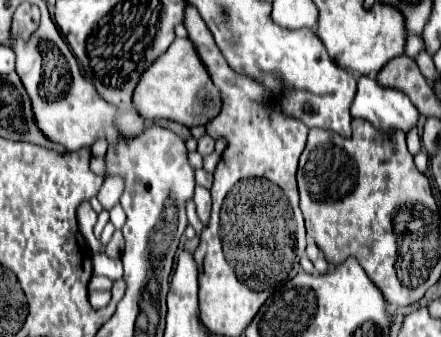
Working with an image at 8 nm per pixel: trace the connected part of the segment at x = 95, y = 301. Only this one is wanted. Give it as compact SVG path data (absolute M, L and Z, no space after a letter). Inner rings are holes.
M90 291L90 305L94 309L106 307L110 301L110 291Z

